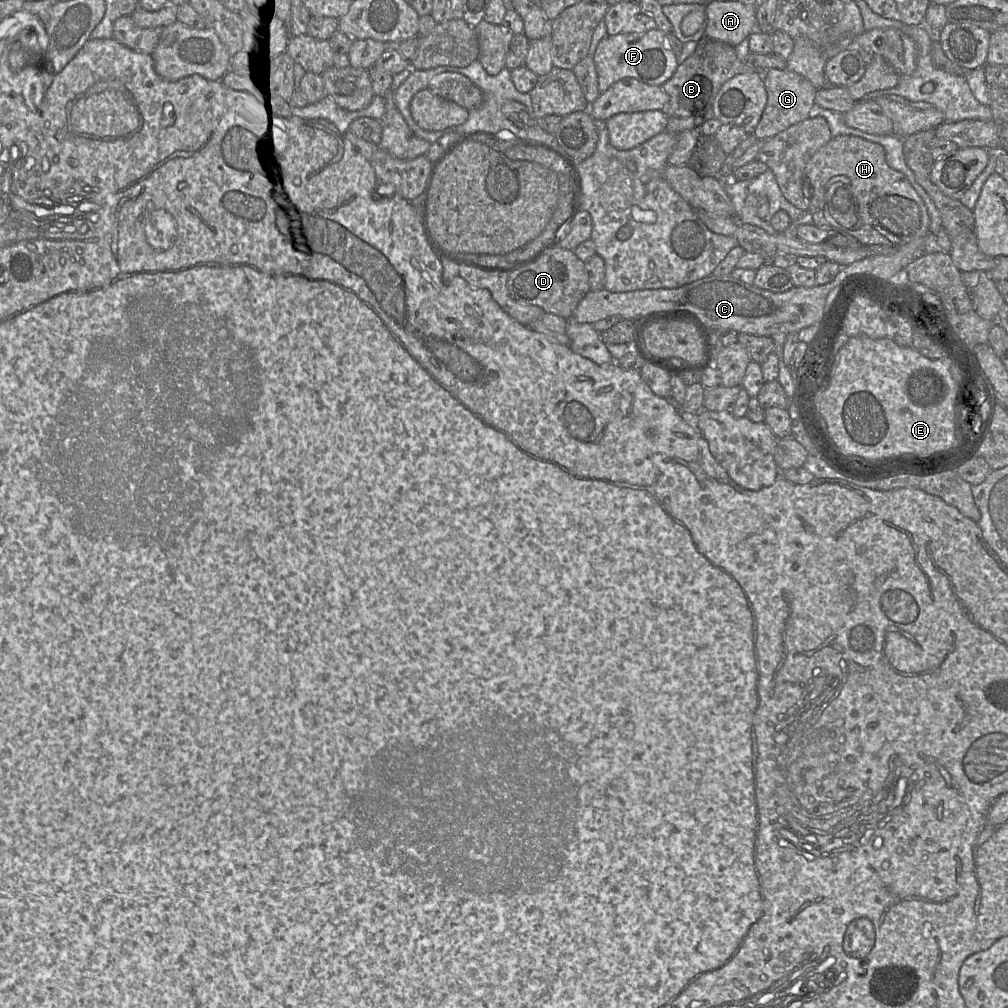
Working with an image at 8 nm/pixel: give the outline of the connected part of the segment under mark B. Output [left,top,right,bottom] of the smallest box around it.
[661,38,757,117]

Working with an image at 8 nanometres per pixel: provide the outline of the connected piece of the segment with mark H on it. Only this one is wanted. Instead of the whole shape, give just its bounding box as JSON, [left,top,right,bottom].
[803,136,930,247]

